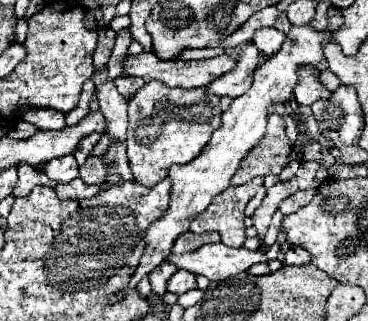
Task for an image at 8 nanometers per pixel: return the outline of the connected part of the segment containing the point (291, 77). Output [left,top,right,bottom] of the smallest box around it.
[128,25,324,291]

